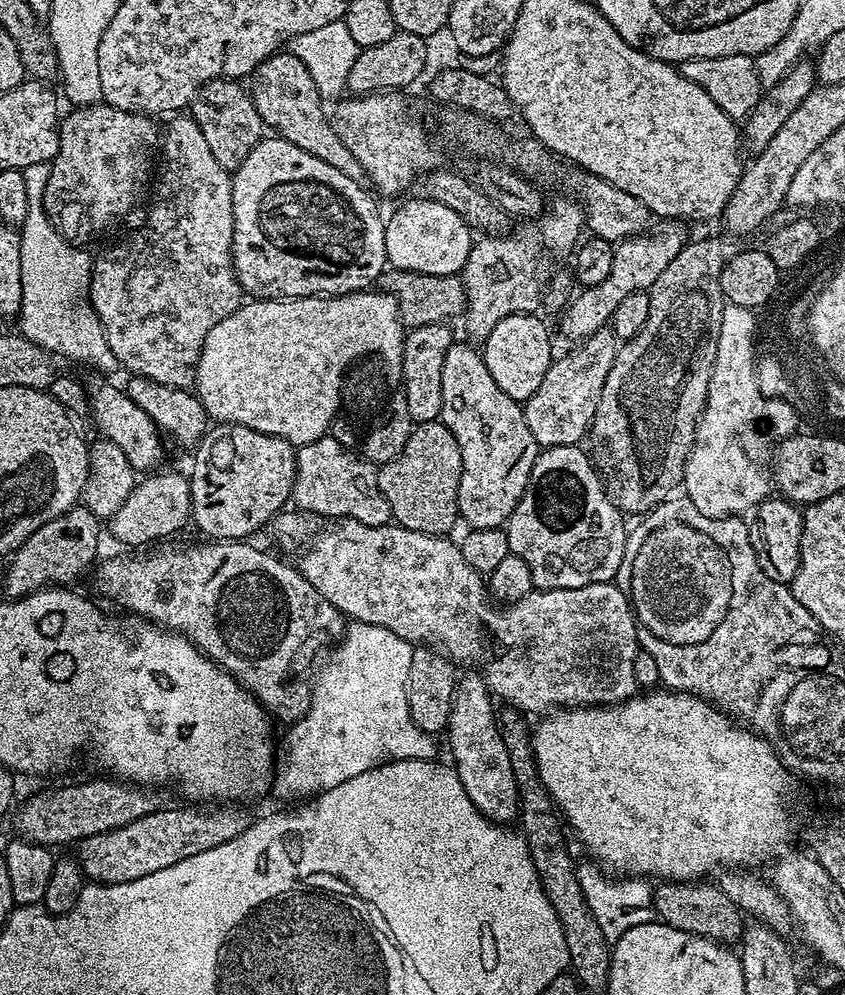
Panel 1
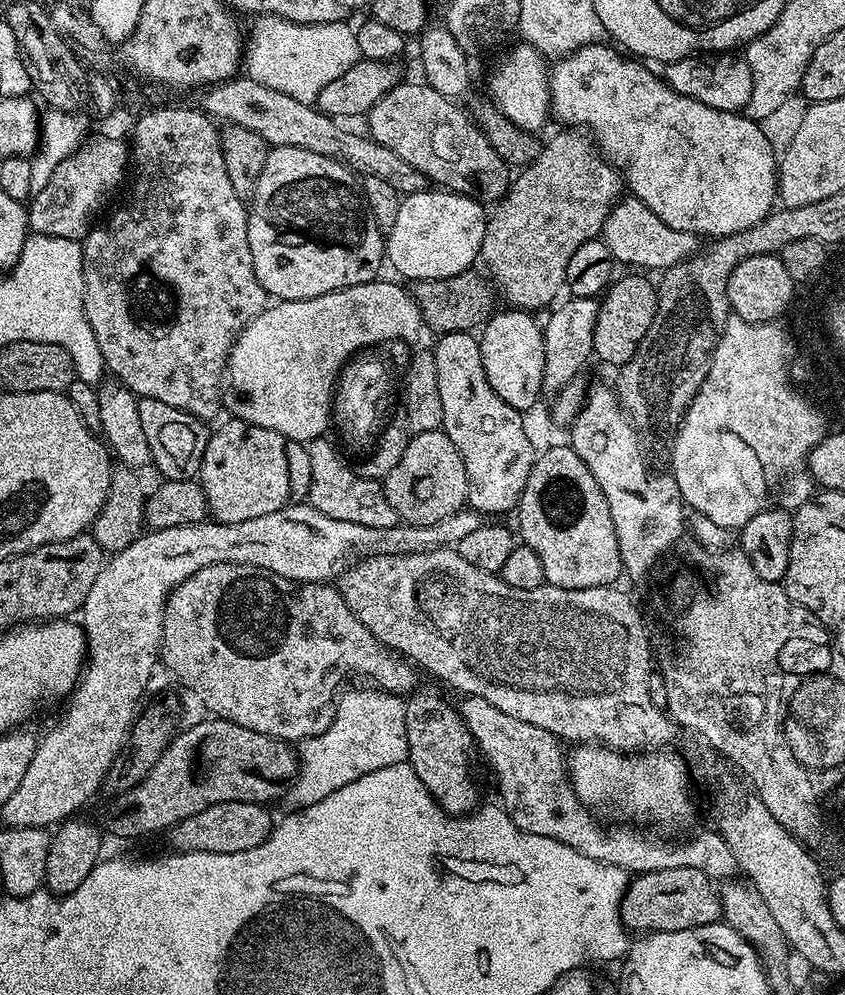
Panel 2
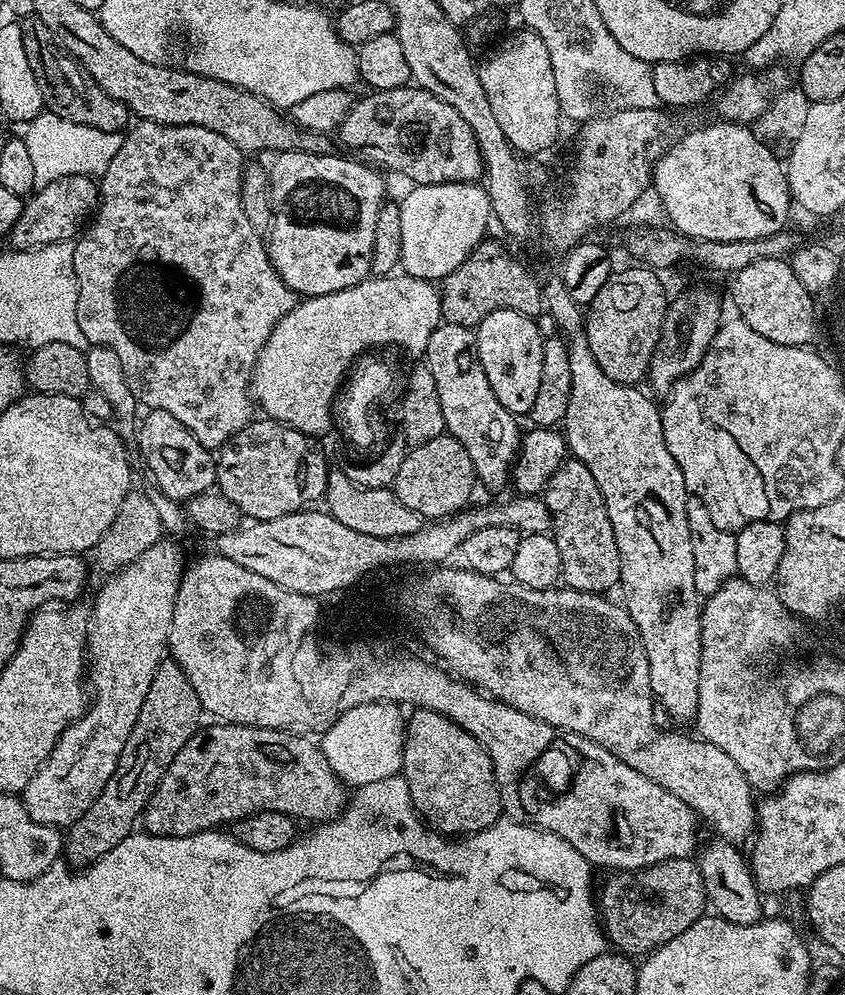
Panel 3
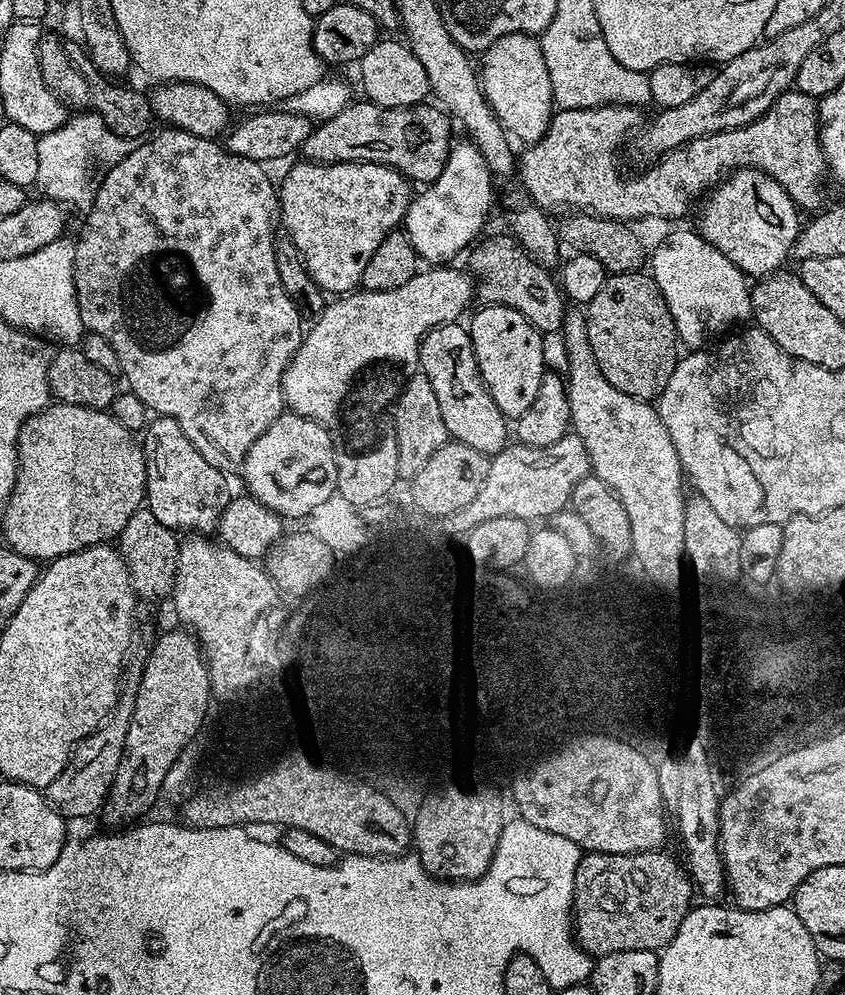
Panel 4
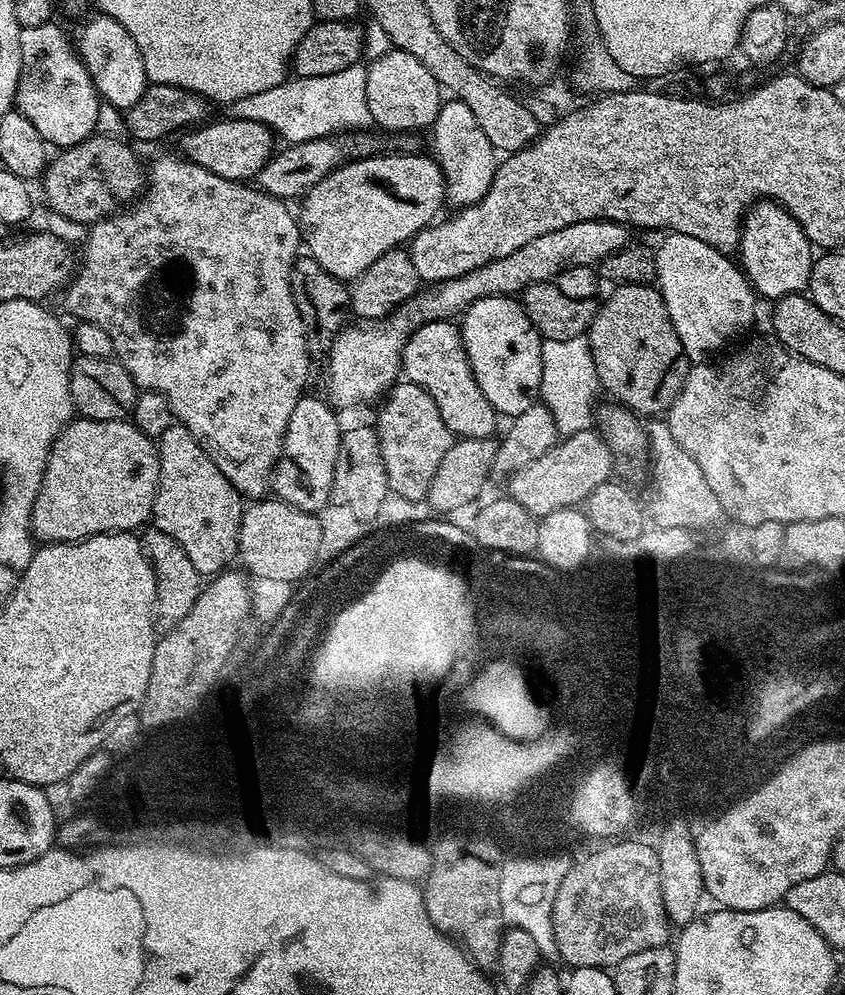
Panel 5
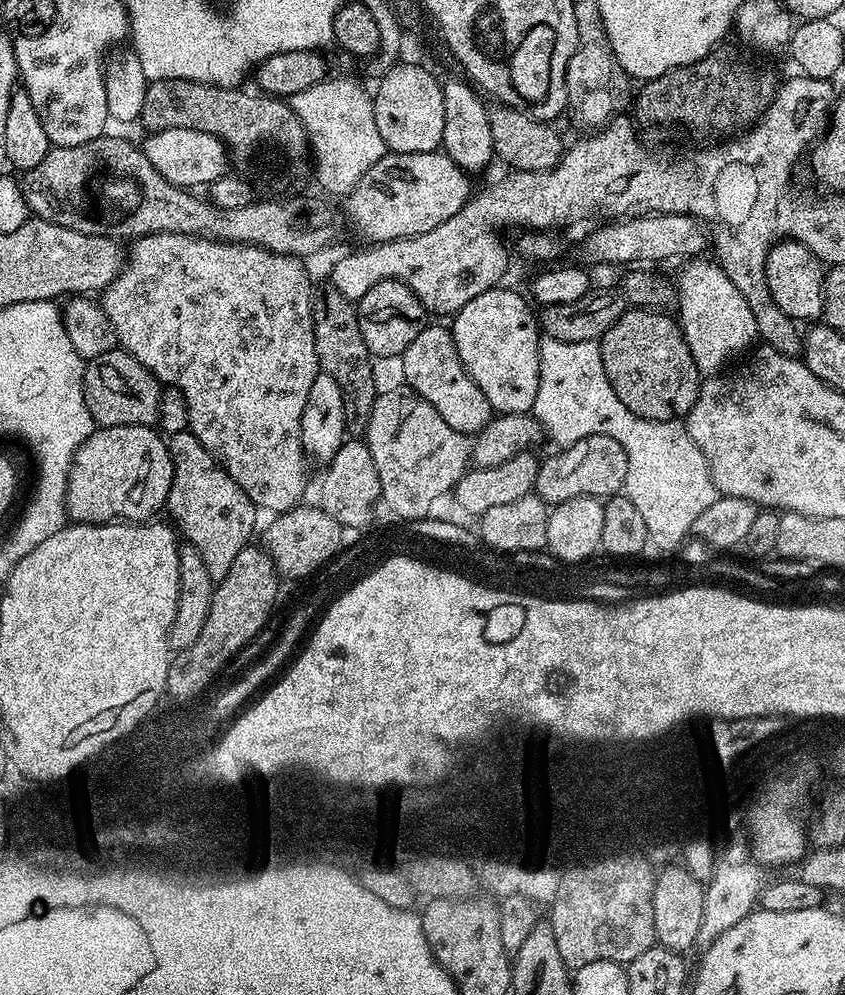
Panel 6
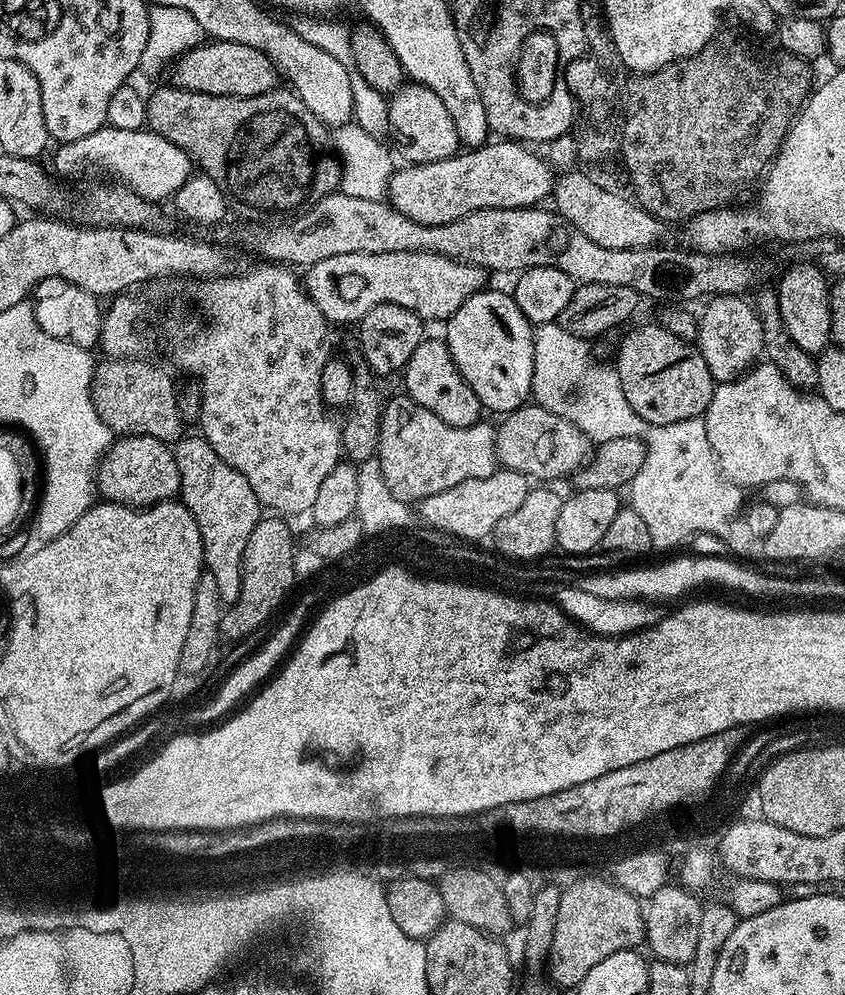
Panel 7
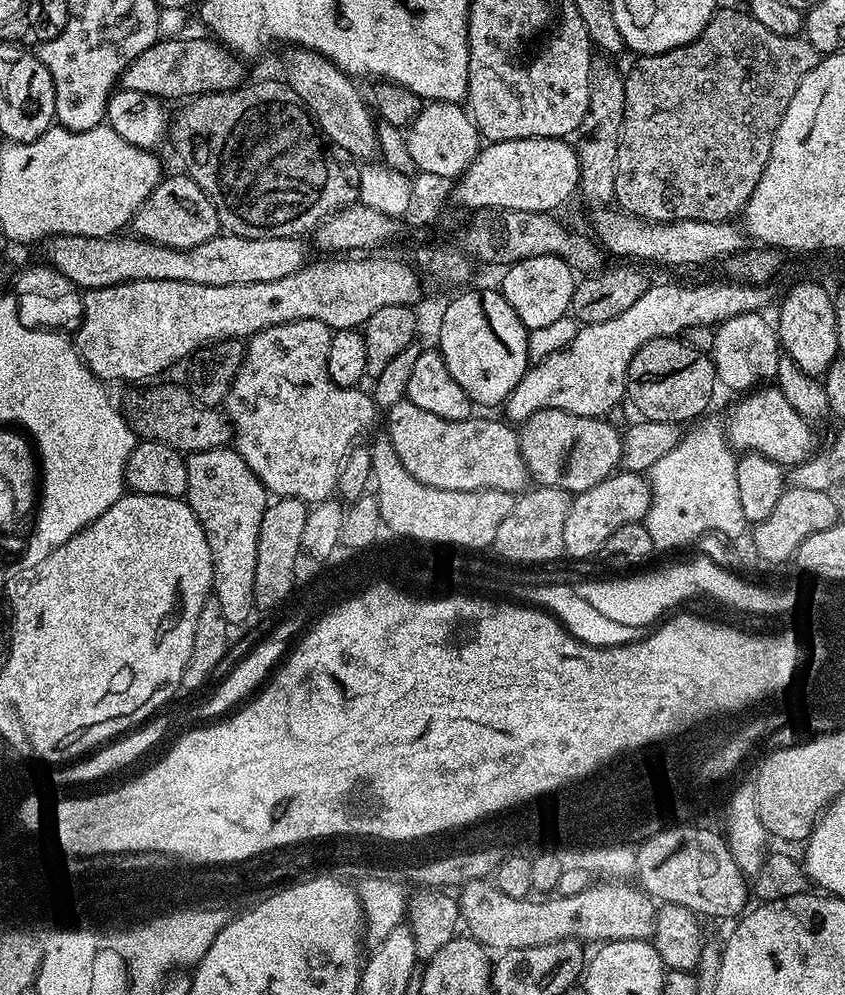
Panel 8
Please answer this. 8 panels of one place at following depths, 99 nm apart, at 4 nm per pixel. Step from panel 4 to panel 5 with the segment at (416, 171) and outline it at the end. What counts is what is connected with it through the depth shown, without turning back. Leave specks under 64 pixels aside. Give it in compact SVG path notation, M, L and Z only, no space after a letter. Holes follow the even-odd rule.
M364 130L346 131L343 134L314 138L312 141L302 141L291 144L275 153L265 162L258 175L258 186L271 196L277 196L282 201L292 202L292 199L303 198L322 178L326 178L333 168L340 167L345 162L373 155L372 140Z

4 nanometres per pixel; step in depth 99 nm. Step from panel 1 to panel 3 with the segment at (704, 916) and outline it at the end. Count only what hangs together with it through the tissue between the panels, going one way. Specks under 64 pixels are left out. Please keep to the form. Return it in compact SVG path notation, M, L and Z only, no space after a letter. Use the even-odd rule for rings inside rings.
M695 859L667 860L649 868L620 870L598 888L598 919L607 943L629 958L643 958L670 938L678 938L705 915L708 903Z

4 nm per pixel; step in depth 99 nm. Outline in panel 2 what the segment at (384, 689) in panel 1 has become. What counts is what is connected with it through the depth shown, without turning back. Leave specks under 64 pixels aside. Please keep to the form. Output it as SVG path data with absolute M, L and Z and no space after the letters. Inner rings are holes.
M376 686L367 687L360 688L357 692L346 693L341 700L339 697L334 704L330 726L322 730L322 734L299 741L296 778L282 792L285 809L295 810L314 806L314 802L322 802L326 794L334 794L334 790L342 790L346 782L354 782L354 778L362 778L362 774L374 774L374 770L382 770L382 766L394 766L407 761L405 701L397 693L386 692Z

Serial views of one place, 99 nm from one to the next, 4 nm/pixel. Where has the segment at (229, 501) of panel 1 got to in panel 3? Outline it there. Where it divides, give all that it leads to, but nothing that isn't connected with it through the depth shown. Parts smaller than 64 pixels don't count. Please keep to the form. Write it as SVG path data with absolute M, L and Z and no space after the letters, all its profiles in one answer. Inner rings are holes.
M267 418L253 419L243 430L232 437L223 448L219 449L216 460L216 483L218 492L230 498L234 506L238 506L241 517L249 521L282 518L286 514L305 511L317 500L323 501L330 465L326 457L320 453L320 448L313 437L291 428L288 424L277 424Z

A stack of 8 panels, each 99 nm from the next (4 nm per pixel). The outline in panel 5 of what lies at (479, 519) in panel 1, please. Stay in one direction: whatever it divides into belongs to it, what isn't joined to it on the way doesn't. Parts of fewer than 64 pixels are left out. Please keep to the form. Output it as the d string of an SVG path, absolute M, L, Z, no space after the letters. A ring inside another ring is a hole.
M427 320L414 329L404 347L402 372L407 383L422 386L434 398L434 406L453 437L469 440L493 435L498 413L486 402L486 394L474 378L459 327L452 320Z

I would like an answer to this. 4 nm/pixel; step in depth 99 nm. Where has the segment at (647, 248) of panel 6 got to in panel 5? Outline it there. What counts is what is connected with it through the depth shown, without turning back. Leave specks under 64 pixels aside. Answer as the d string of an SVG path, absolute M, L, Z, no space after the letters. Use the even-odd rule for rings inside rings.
M579 220L574 222L574 226L562 226L562 230L547 232L542 234L542 238L533 238L531 242L526 242L526 246L514 250L514 254L506 254L506 258L498 258L478 270L470 270L470 274L443 280L428 290L432 292L417 292L392 315L375 321L371 326L346 326L337 334L328 351L323 395L337 410L364 404L375 396L383 397L401 379L404 347L415 328L427 320L452 320L459 317L471 304L482 298L515 297L532 284L555 281L556 275L562 270L570 270L570 266L599 265L606 257L629 247L628 232L629 225L613 220Z

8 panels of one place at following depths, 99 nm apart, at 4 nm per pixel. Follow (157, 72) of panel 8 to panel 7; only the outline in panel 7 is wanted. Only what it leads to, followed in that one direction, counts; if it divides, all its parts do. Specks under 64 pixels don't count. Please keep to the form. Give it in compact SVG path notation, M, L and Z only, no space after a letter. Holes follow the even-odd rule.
M209 39L182 53L171 65L171 87L228 97L258 97L276 88L280 75L268 55L256 47Z

